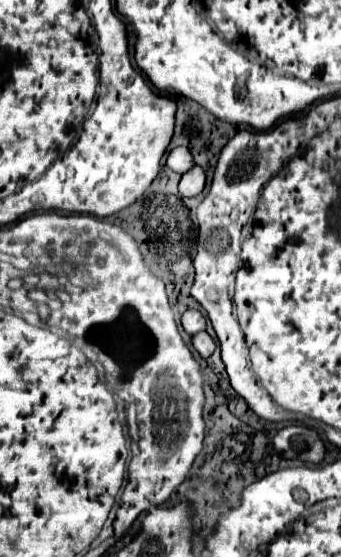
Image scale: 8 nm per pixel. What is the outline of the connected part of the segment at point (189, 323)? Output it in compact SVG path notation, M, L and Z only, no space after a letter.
M189 309L189 311L185 311L183 313L183 317L181 317L181 325L183 325L183 329L189 333L189 335L195 335L195 333L199 333L199 331L205 331L205 317L199 313L199 311L195 311L195 309Z

